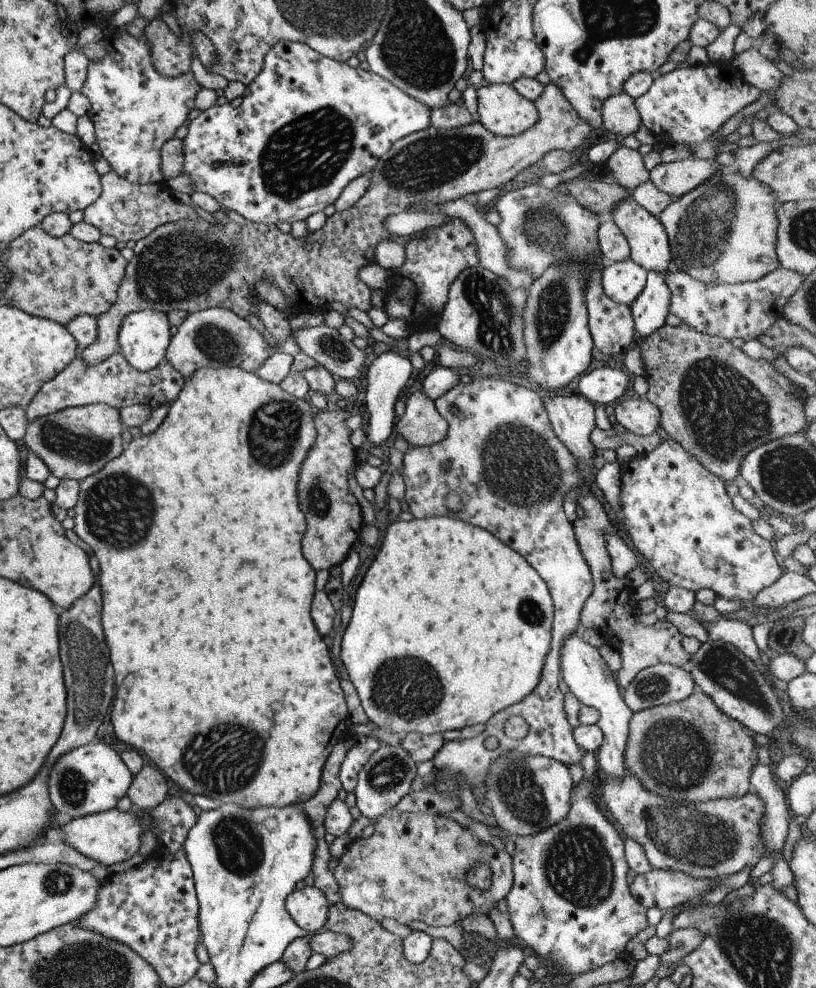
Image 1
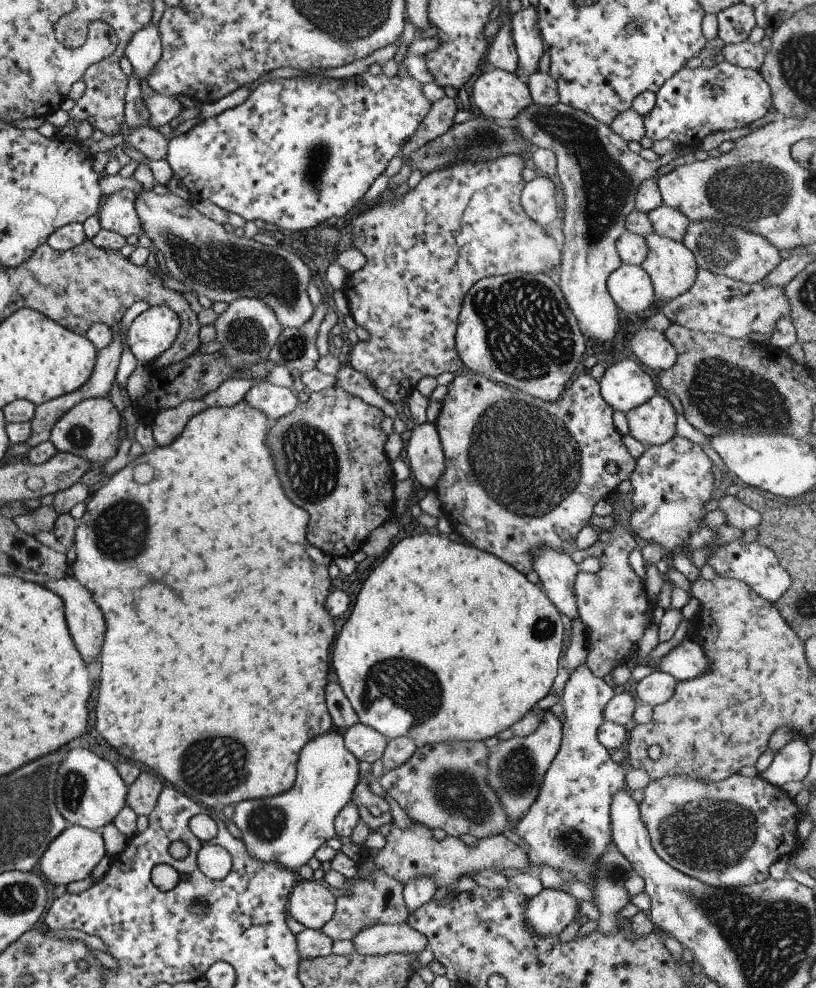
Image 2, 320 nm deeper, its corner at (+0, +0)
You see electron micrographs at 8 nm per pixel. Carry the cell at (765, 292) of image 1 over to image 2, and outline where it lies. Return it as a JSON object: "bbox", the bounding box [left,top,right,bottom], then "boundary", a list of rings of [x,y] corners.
{"bbox":[659,267,790,339],"boundary":[[[698,267],[691,288],[673,300],[660,303],[659,310],[671,323],[694,331],[747,339],[749,332],[759,332],[765,336],[771,334],[776,320],[781,315],[789,315],[790,308],[779,287],[767,287],[762,280],[747,284]]]}

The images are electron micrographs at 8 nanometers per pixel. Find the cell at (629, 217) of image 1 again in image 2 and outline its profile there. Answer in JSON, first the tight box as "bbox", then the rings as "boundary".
{"bbox":[640,232,696,303],"boundary":[[[654,232],[648,234],[644,241],[648,248],[646,259],[640,264],[640,267],[649,276],[653,290],[654,298],[657,303],[673,300],[676,296],[687,292],[694,283],[696,277],[696,262],[690,250],[687,250],[683,243],[657,236]]]}

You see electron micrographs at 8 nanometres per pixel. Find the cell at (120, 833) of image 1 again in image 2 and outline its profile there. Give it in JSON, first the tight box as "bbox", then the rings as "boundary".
{"bbox":[38,824,105,887],"boundary":[[[68,824],[63,832],[60,832],[38,860],[39,872],[49,887],[59,884],[69,884],[75,881],[85,880],[90,876],[95,864],[105,855],[100,831],[92,831],[79,825]]]}

